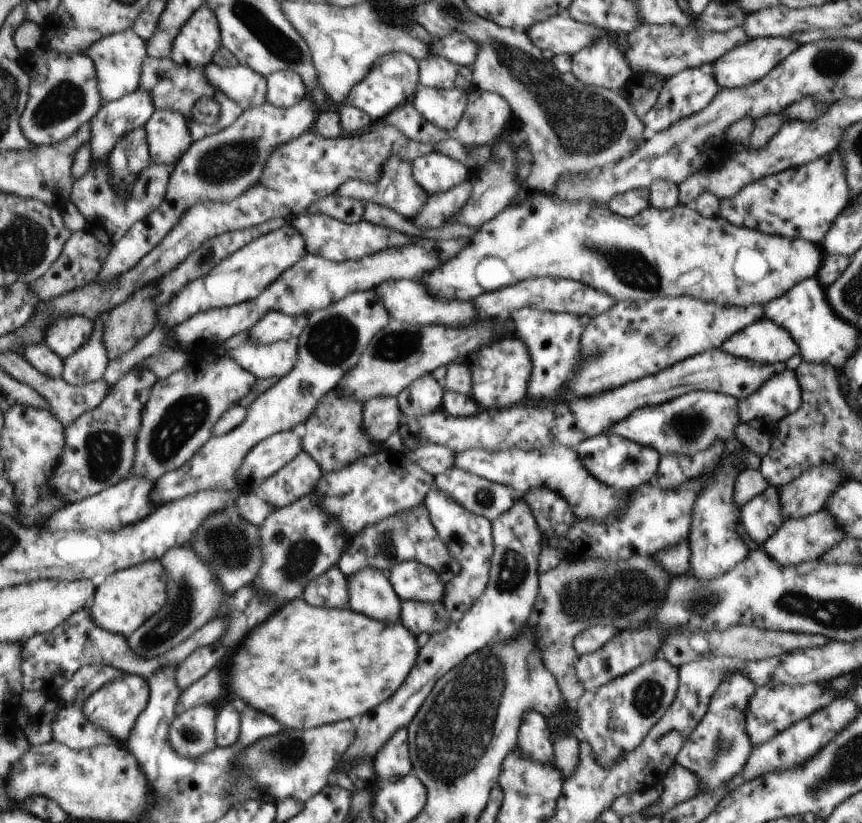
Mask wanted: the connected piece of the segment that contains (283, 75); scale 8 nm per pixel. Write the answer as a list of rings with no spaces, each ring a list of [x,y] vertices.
[[[284,70],[268,76],[268,102],[288,109],[309,97],[309,90],[302,74]]]

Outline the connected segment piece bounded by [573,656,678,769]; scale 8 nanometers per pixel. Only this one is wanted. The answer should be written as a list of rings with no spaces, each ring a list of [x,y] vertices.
[[[659,656],[622,677],[615,677],[597,690],[584,692],[573,712],[578,716],[579,737],[588,742],[594,761],[601,768],[610,769],[624,755],[637,749],[647,731],[674,702],[677,687],[678,669]]]

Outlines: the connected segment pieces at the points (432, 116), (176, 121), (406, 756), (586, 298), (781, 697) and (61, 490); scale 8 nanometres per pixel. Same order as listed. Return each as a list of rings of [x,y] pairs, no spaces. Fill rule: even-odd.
[[[420,84],[413,104],[426,120],[450,131],[457,128],[467,110],[468,94],[463,89],[436,89]]]
[[[156,110],[145,126],[152,162],[166,164],[169,168],[177,166],[194,144],[192,128],[183,113]]]
[[[400,728],[387,741],[374,758],[377,779],[385,779],[389,776],[409,776],[414,772],[414,763],[409,752],[409,730]]]
[[[537,277],[515,283],[498,291],[482,294],[473,301],[473,304],[479,306],[478,312],[482,318],[503,319],[509,316],[512,310],[525,307],[533,307],[540,311],[552,313],[587,315],[593,318],[602,312],[608,311],[615,304],[615,301],[607,296],[607,293],[599,292],[590,286],[571,279]]]
[[[820,683],[801,684],[795,686],[763,685],[754,690],[746,708],[746,733],[750,737],[753,746],[762,745],[770,741],[777,733],[781,733],[787,727],[797,721],[810,717],[815,711],[826,708],[837,696],[831,690]]]
[[[141,363],[133,366],[112,389],[109,396],[93,412],[82,414],[66,427],[66,445],[60,458],[56,473],[52,476],[52,489],[67,504],[82,501],[84,498],[100,493],[102,490],[119,484],[123,479],[132,476],[138,449],[138,438],[142,433],[142,418],[147,403],[150,401],[154,386],[161,379],[155,371]]]

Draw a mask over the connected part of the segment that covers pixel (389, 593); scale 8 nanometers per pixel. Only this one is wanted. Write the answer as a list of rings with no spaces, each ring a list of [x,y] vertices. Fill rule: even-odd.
[[[367,567],[348,578],[353,610],[367,614],[386,625],[402,624],[402,598],[397,594],[389,574]]]

